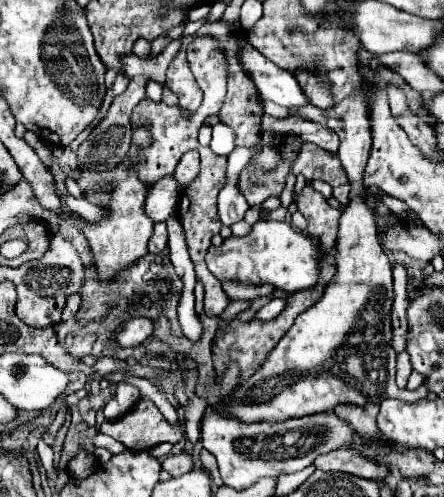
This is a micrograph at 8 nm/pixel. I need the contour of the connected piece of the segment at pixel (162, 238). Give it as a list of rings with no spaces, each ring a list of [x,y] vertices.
[[[156,222],[154,224],[154,232],[148,240],[148,252],[152,254],[158,254],[166,248],[166,242],[168,242],[168,230],[166,230],[166,222]]]

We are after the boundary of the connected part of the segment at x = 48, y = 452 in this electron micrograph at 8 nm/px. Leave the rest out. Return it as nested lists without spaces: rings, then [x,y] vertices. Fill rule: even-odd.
[[[43,439],[38,442],[37,451],[40,456],[41,462],[43,463],[46,472],[48,472],[48,478],[50,480],[56,480],[56,468],[54,468],[54,454],[50,447],[43,442]]]

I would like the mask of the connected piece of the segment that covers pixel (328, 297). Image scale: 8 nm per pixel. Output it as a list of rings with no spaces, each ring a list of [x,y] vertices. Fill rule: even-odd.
[[[362,92],[352,94],[332,106],[330,110],[320,110],[316,106],[290,110],[292,116],[300,114],[306,120],[318,122],[338,134],[340,148],[338,158],[348,174],[350,180],[350,202],[342,210],[340,222],[338,222],[338,238],[336,238],[336,250],[334,250],[334,264],[336,274],[328,282],[324,296],[308,308],[308,312],[302,312],[294,326],[286,332],[286,336],[278,342],[278,346],[270,352],[268,364],[260,368],[254,376],[250,376],[246,382],[238,386],[234,392],[234,398],[226,402],[224,414],[234,416],[242,422],[280,422],[288,418],[300,418],[310,416],[316,412],[328,412],[334,410],[338,404],[356,404],[356,406],[368,406],[368,404],[380,404],[384,398],[396,398],[398,388],[392,384],[392,374],[388,374],[388,368],[396,366],[396,352],[392,348],[392,266],[388,256],[382,250],[382,244],[378,242],[376,224],[374,224],[374,210],[366,204],[366,188],[362,184],[364,168],[372,150],[372,124],[370,124],[370,98]]]

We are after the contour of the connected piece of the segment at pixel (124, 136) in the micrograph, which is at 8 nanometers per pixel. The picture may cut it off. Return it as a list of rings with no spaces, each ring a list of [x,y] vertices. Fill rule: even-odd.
[[[134,76],[130,78],[128,90],[122,96],[116,96],[104,122],[100,122],[90,138],[78,148],[78,162],[80,162],[80,170],[92,170],[92,172],[100,172],[100,170],[112,170],[116,168],[116,164],[120,164],[120,160],[126,156],[128,148],[130,148],[130,136],[132,136],[132,124],[130,124],[130,114],[136,108],[136,104],[144,98],[144,88],[148,84],[148,76]]]

